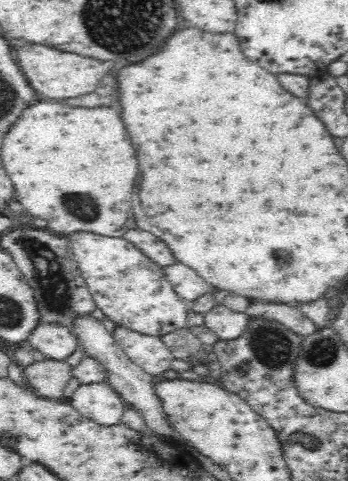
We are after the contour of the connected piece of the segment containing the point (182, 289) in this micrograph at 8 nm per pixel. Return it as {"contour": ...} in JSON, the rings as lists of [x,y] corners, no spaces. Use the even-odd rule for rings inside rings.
{"contour":[[[174,263],[161,267],[161,269],[177,295],[185,299],[186,302],[191,302],[195,298],[212,291],[202,278],[194,270],[190,270],[188,266]]]}

